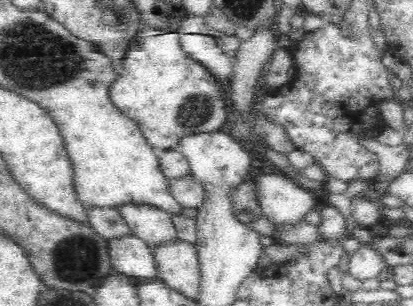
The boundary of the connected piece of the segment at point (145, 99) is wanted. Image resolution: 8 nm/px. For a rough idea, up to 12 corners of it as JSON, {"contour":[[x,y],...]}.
{"contour":[[180,34],[137,36],[110,99],[151,147],[220,131],[227,83]]}

